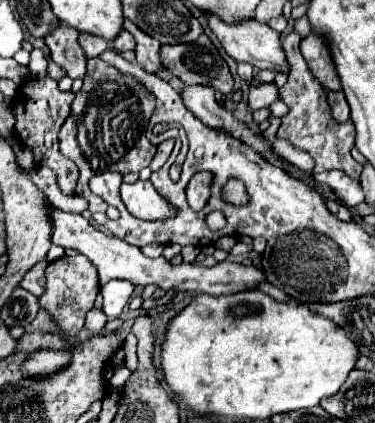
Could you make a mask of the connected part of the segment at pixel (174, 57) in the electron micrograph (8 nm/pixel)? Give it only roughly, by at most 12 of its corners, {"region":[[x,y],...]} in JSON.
{"region":[[207,34],[161,46],[163,66],[185,84],[225,96],[233,76]]}

